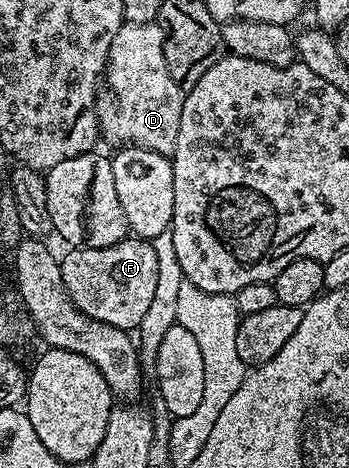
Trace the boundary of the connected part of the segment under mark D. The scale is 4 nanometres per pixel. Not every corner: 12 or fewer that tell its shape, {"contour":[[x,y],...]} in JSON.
{"contour":[[160,22],[122,23],[102,140],[172,156],[183,88]]}

